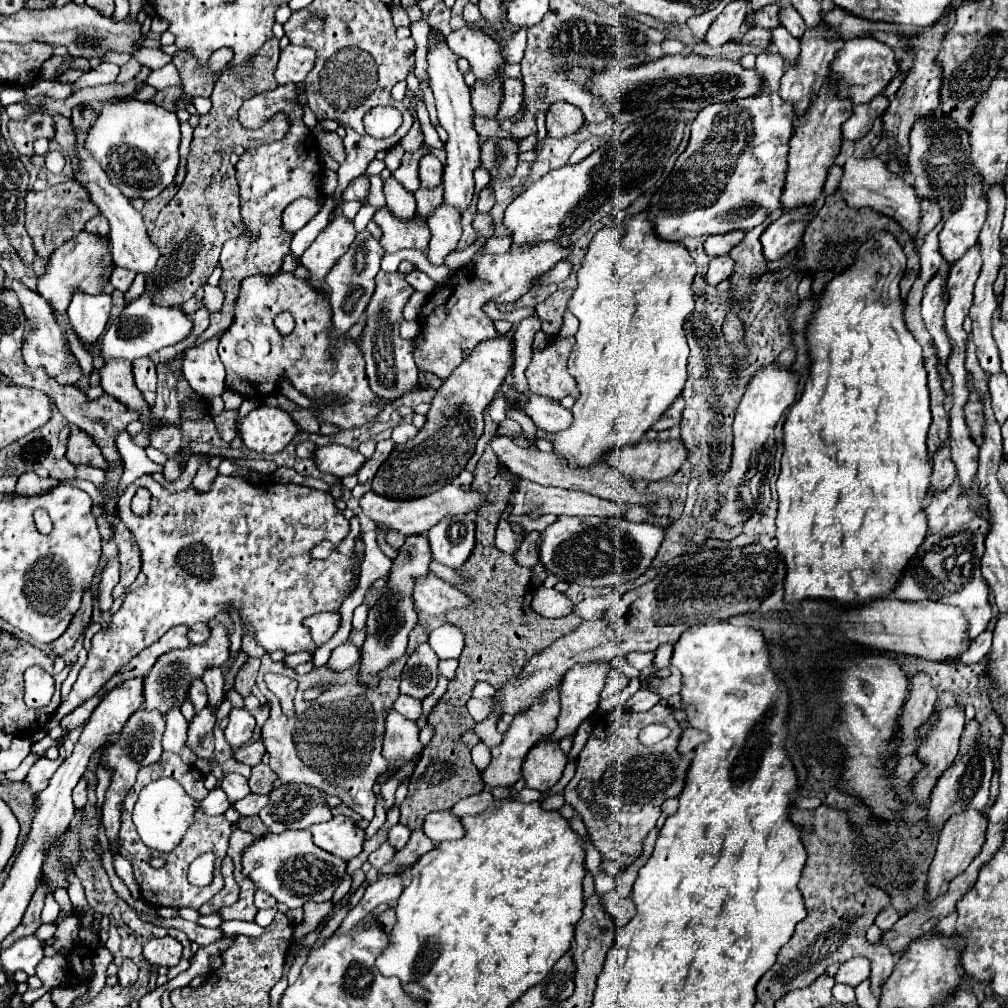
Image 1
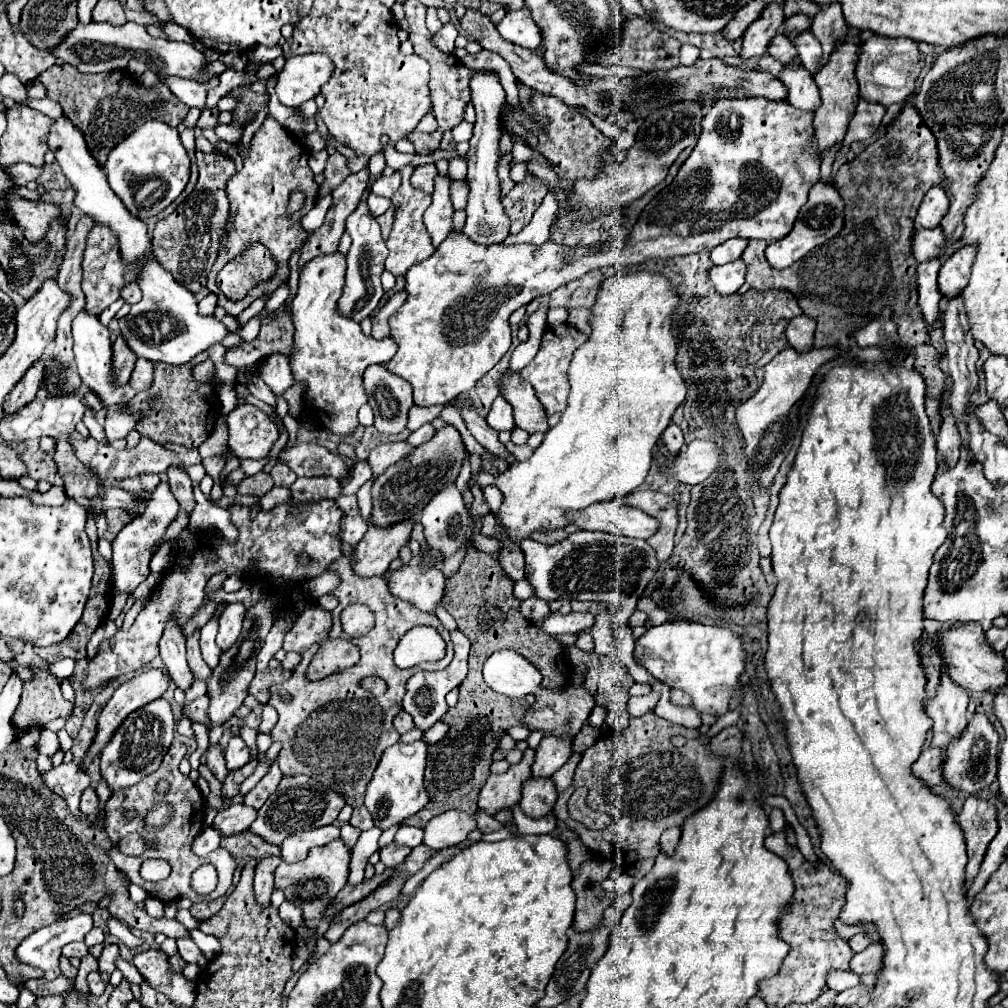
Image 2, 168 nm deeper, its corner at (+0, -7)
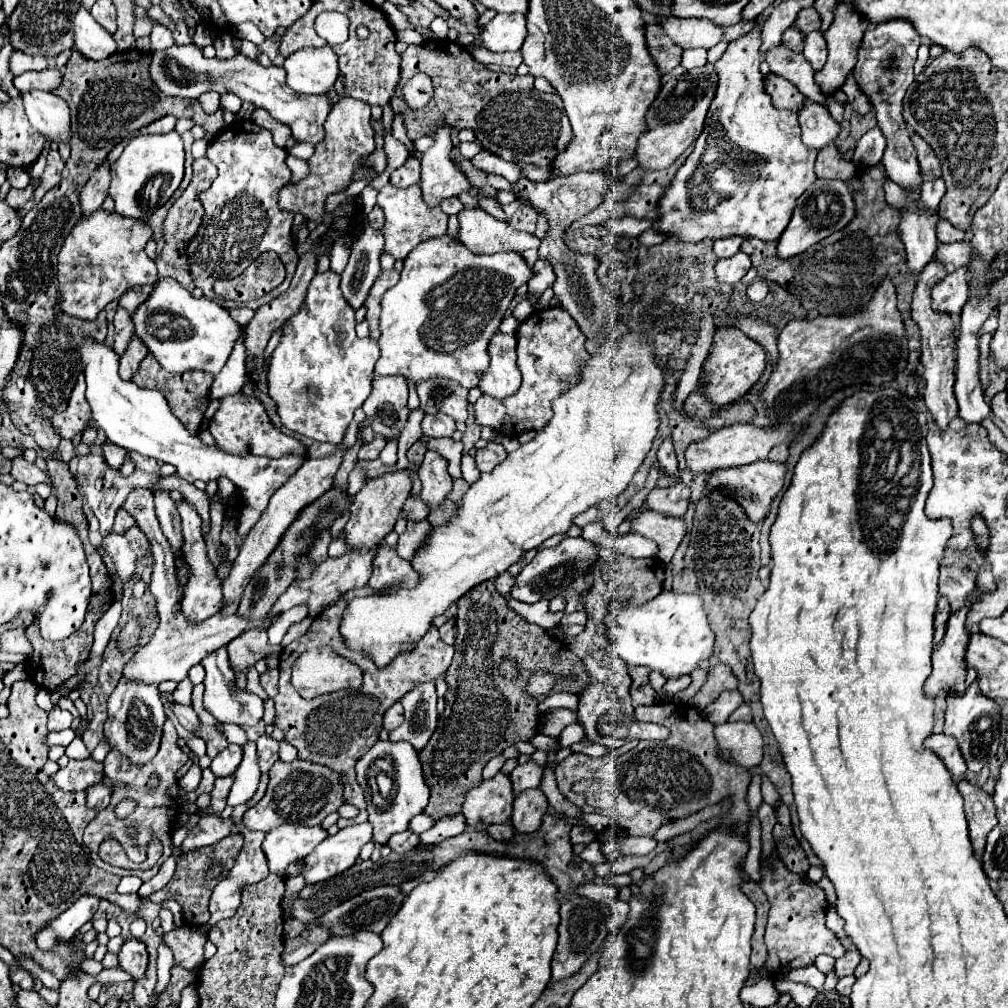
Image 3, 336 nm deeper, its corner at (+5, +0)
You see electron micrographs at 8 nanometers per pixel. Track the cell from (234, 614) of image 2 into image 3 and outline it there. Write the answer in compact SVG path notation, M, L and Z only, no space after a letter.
M335 453L331 457L323 457L323 459L307 459L299 471L295 471L289 481L271 497L267 509L261 513L261 519L255 523L255 527L249 531L241 551L239 551L239 557L233 561L233 569L231 569L231 575L225 579L223 583L223 607L221 607L221 615L223 617L229 617L237 611L239 607L239 601L243 597L243 591L245 587L249 585L249 581L253 579L253 575L259 571L259 567L267 561L267 557L275 551L275 547L279 545L283 533L289 529L289 525L299 517L299 513L311 505L313 501L317 501L319 497L323 497L331 485L333 485L333 475L335 471L339 469L341 465L341 459L343 459L343 453Z

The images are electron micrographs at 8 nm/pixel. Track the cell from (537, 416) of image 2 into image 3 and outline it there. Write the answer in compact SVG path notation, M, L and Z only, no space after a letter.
M497 333L489 345L491 365L487 373L483 373L479 381L479 389L495 399L511 397L519 391L521 373L517 369L517 353L515 353L517 339L515 335Z

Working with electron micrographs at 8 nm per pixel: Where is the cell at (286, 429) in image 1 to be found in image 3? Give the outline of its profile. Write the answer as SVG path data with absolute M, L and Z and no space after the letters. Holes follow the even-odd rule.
M235 393L235 395L221 399L221 407L213 415L213 419L209 423L209 431L213 433L217 447L221 447L223 451L227 451L231 455L243 455L243 457L249 455L249 453L267 455L267 457L299 455L299 457L307 459L307 447L301 441L297 441L295 437L285 435L279 429L275 429L271 425L265 407L255 397L249 397L245 393ZM247 443L249 443L251 451L247 449Z

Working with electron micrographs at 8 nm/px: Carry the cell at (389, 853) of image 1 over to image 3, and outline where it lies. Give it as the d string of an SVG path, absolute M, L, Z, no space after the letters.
M411 831L395 833L395 835L391 835L391 839L387 843L387 847L393 853L407 853L407 851L411 851L417 845L419 845L419 835L417 833L411 833Z

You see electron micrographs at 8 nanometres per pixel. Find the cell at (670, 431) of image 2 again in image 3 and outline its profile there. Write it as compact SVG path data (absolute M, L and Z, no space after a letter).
M667 437L663 439L659 451L657 451L657 461L661 467L665 467L671 475L677 475L677 459L675 459L675 451L673 451L673 439Z

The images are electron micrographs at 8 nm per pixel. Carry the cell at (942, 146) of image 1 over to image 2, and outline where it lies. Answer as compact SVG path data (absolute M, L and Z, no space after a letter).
M964 246L962 250L958 250L956 254L944 260L938 274L938 286L944 300L952 300L952 296L960 296L962 290L968 286L974 256L976 256L976 248Z

